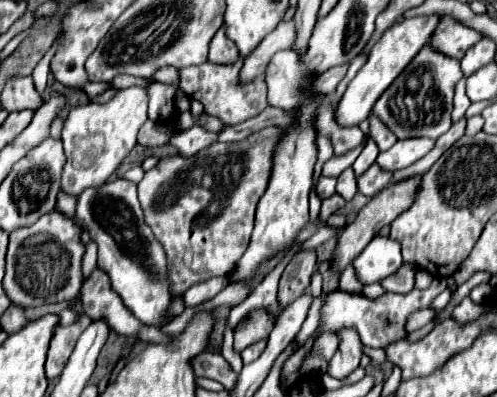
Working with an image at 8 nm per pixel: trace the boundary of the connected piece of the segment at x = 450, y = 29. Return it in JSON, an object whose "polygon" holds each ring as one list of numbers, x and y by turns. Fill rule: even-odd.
{"polygon":[[443,17,439,27,435,29,435,35,431,39,431,47,437,53,443,53,453,59,461,59,463,53,475,45,481,39,481,35,469,27,463,27,457,19]]}

